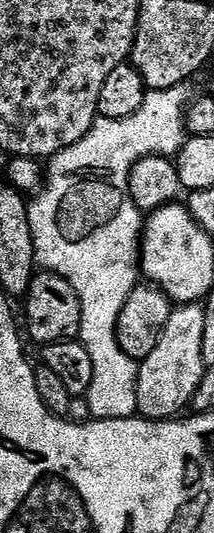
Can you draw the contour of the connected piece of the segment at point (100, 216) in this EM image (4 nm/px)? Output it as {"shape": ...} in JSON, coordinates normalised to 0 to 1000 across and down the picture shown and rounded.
{"shape":[[[827,159],[799,167],[706,167],[687,173],[673,193],[654,201],[654,208],[636,208],[636,216],[598,216],[598,223],[505,223],[500,220],[463,220],[458,225],[439,229],[439,236],[411,246],[411,253],[393,253],[393,261],[374,261],[374,268],[355,268],[336,276],[280,283],[257,295],[229,296],[224,323],[210,326],[206,345],[173,356],[168,368],[154,371],[164,377],[145,375],[136,379],[140,424],[150,426],[150,441],[159,443],[164,492],[173,492],[201,507],[238,512],[276,512],[304,527],[336,531],[336,538],[355,546],[355,553],[383,570],[383,621],[374,638],[411,659],[411,666],[430,672],[430,692],[439,696],[430,726],[402,735],[393,752],[397,758],[421,758],[416,780],[467,790],[486,786],[579,786],[584,782],[631,780],[631,777],[645,775],[636,719],[645,717],[650,679],[626,677],[598,666],[579,666],[579,659],[561,659],[561,644],[551,642],[551,600],[561,598],[561,583],[579,576],[598,553],[654,527],[654,439],[673,430],[668,402],[636,388],[636,381],[617,373],[607,353],[598,351],[607,315],[645,304],[650,295],[808,296],[832,281],[846,280],[850,266],[874,263],[879,257],[869,248],[869,208],[897,188],[897,174],[883,174],[879,169],[883,165],[874,165],[869,159]]]}

